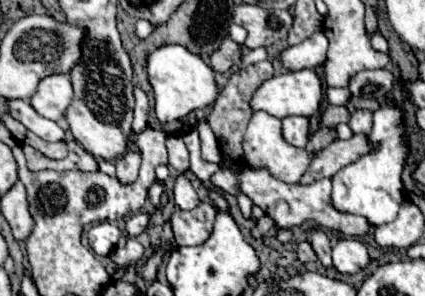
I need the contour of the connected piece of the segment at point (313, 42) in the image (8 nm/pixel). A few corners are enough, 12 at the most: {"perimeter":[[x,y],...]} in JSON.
{"perimeter":[[314,32],[280,54],[288,70],[324,64],[328,38]]}

